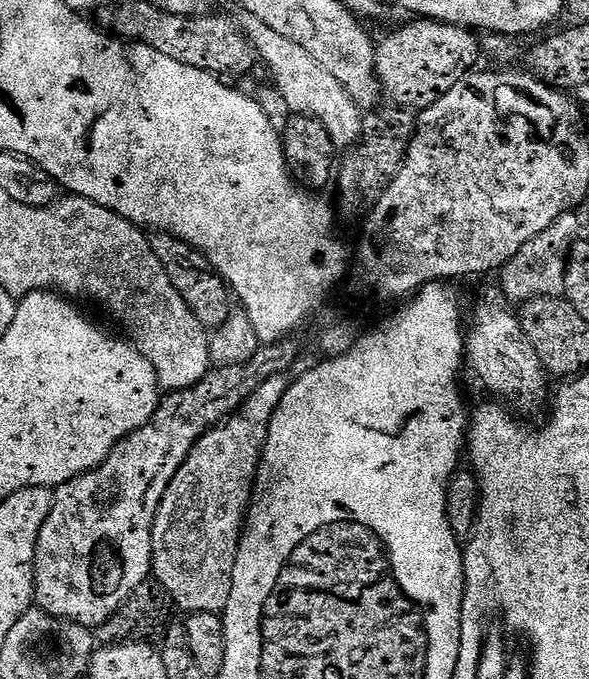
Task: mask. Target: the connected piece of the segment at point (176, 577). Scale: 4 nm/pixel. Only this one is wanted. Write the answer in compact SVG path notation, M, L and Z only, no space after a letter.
M211 436L210 438L201 437L197 444L193 447L189 456L182 466L174 474L173 480L169 484L169 488L166 489L159 497L160 505L154 508L154 515L151 517L152 521L152 567L160 573L163 591L167 593L175 593L175 607L182 610L185 608L185 613L191 614L193 612L211 612L213 608L219 608L220 604L225 602L224 595L228 593L228 579L229 579L229 565L230 556L233 549L233 545L240 543L240 537L242 535L242 529L246 523L246 517L248 514L248 505L252 499L252 490L249 487L250 482L256 482L256 469L260 467L260 453L261 449L250 448L250 458L234 458L234 456L226 456L224 450L222 454L218 452L218 448L214 448L216 442L216 436Z

